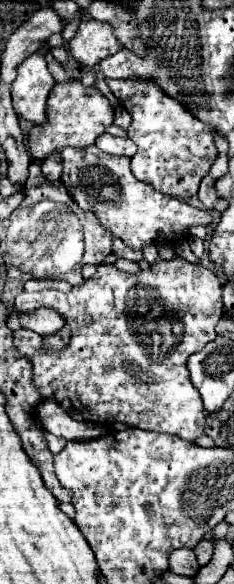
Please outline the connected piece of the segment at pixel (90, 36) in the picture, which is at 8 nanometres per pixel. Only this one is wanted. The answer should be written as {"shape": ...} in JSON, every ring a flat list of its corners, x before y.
{"shape":[[97,20,83,22,75,38,69,42,69,50,73,58,87,68,97,66,103,58,119,52,121,48,123,46,119,44,115,32,111,30,111,24]]}

